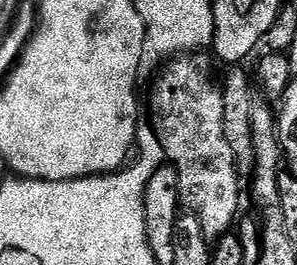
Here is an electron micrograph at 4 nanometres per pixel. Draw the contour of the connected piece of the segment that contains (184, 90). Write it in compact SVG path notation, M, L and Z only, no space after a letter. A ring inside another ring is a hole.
M194 53L179 55L169 60L157 72L158 80L150 91L150 115L154 118L152 126L167 160L178 170L181 206L200 221L207 239L217 241L235 226L239 218L238 206L242 203L242 195L244 199L244 191L243 188L242 191L238 188L240 172L234 163L232 145L224 141L222 87L214 84L213 77L206 72L205 65L198 58L199 56Z

